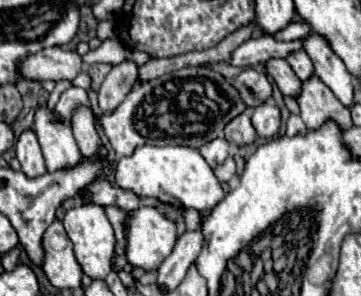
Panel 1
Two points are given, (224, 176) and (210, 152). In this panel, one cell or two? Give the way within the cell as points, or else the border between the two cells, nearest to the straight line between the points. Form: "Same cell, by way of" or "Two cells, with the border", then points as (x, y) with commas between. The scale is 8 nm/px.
Two cells, with the border (213, 169), (223, 164), (223, 162), (225, 162), (230, 153)

